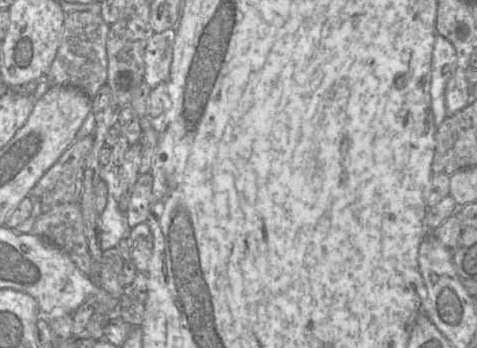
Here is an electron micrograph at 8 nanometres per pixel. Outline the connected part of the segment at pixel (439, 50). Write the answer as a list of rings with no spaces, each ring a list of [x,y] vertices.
[[[437,33],[432,53],[430,83],[431,107],[436,127],[448,117],[445,90],[456,64],[455,47],[448,39]]]

